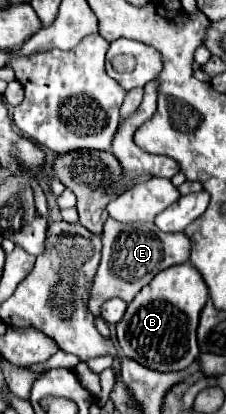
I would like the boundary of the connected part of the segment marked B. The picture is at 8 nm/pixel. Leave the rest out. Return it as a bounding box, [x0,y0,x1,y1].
[117,263,207,373]

